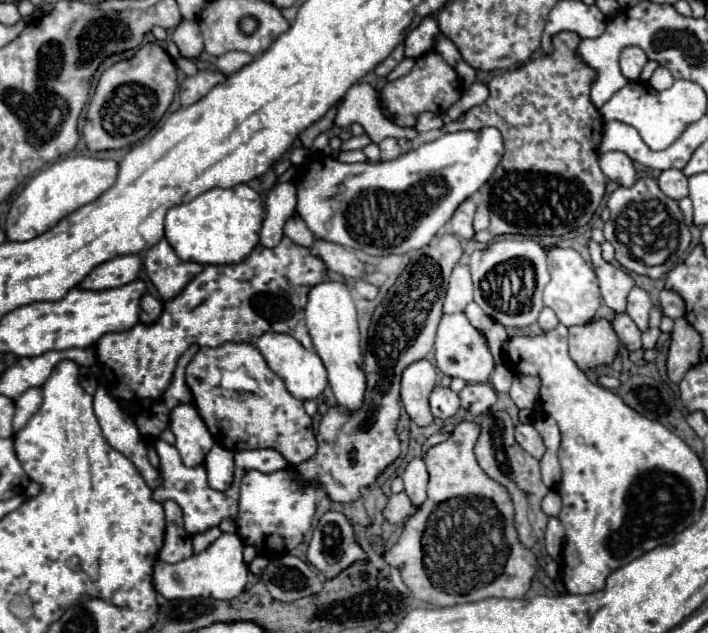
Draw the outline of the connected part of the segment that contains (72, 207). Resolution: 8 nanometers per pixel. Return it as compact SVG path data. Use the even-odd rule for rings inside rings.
M77 155L77 157L67 157L49 165L47 169L37 173L19 193L19 197L13 201L11 211L7 215L7 223L5 223L7 239L29 241L53 229L63 217L87 205L89 201L95 201L101 193L105 193L105 189L113 185L115 177L117 177L117 163L109 159Z

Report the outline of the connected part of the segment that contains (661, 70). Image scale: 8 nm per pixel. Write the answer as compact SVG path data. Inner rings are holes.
M657 67L655 69L655 73L651 75L651 79L647 81L653 89L657 89L657 91L663 91L663 89L669 89L671 85L673 85L673 75L669 73L669 69L667 67Z

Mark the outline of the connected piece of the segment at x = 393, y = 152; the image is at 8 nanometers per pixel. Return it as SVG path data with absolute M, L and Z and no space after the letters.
M385 139L385 141L381 141L379 149L381 149L381 161L391 161L391 159L399 157L397 139Z

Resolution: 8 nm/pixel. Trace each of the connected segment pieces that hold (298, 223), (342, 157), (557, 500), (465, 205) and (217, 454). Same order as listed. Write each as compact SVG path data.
M293 215L293 217L285 223L283 233L285 233L285 235L289 235L289 237L291 237L291 241L295 241L297 245L301 243L303 247L311 247L311 245L313 245L313 241L315 241L313 233L309 231L309 227L305 225L305 221L303 221L299 215Z
M341 151L337 159L339 159L339 161L343 161L343 163L359 163L359 161L369 161L369 159L365 157L365 153L363 153L363 151Z
M551 489L547 493L547 497L543 499L543 511L549 515L549 517L557 517L559 511L561 511L561 497Z
M471 199L463 201L455 215L451 217L451 229L457 237L463 237L463 239L473 239L475 231L473 231L473 215L475 215L475 203Z
M213 445L205 457L205 471L209 477L209 485L213 489L217 491L229 489L233 481L233 471L235 471L233 451L225 449L223 445Z

